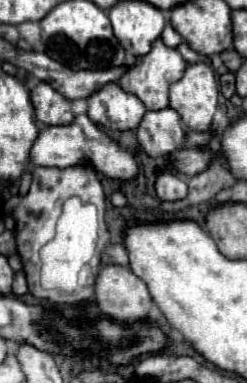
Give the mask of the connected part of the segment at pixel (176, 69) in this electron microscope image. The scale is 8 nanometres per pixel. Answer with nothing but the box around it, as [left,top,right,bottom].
[118,39,188,109]

